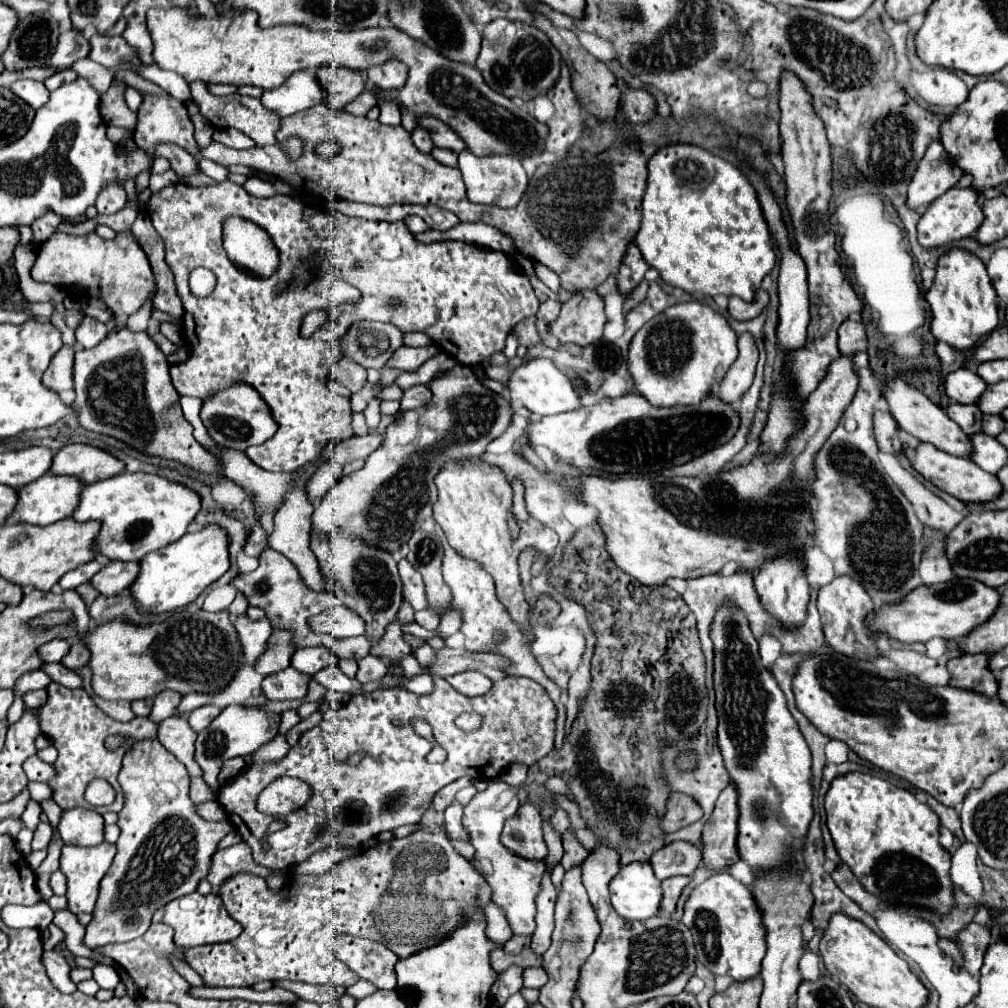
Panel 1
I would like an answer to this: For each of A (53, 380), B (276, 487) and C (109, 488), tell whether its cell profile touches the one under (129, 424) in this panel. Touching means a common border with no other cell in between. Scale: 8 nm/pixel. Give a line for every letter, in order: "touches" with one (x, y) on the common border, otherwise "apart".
A: touches (73, 367)
B: touches (215, 460)
C: apart

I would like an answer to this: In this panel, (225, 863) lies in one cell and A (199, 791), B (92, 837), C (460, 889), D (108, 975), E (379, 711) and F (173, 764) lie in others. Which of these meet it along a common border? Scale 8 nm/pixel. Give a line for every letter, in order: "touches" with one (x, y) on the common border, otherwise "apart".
A: apart
B: apart
C: touches (240, 872)
D: apart
E: touches (253, 858)
F: touches (210, 864)

